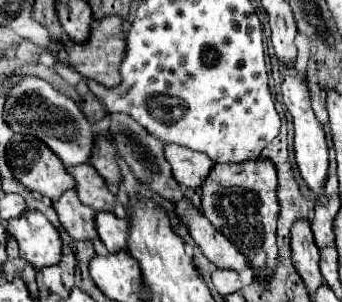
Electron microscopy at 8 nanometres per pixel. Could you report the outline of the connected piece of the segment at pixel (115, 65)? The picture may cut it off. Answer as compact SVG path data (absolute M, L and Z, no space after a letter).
M105 17L101 21L91 23L91 37L87 43L67 43L63 47L69 55L69 65L77 69L83 77L89 77L105 87L117 87L121 83L119 65L121 59L125 59L125 29L123 29L123 17Z

